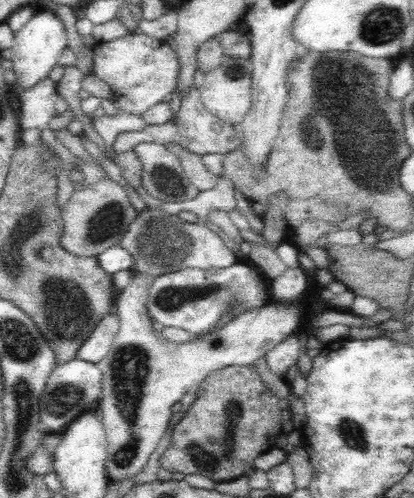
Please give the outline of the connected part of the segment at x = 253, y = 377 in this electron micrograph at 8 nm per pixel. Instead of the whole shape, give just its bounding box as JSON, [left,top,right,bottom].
[159,363,283,482]

